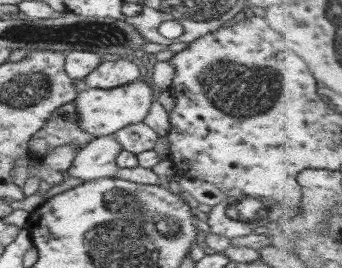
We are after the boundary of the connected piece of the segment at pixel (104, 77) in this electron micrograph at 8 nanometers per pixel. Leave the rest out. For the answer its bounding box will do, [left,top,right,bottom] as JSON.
[84,58,140,89]

